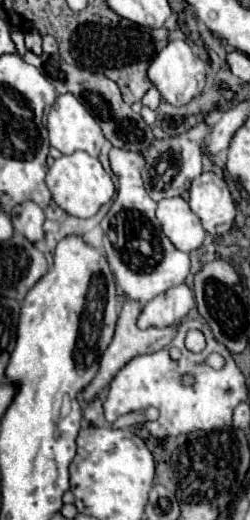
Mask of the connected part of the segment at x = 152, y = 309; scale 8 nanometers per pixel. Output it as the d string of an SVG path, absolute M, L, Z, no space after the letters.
M181 283L165 293L157 295L153 301L145 303L145 309L137 321L143 327L167 327L179 323L195 307L193 289L187 283Z

